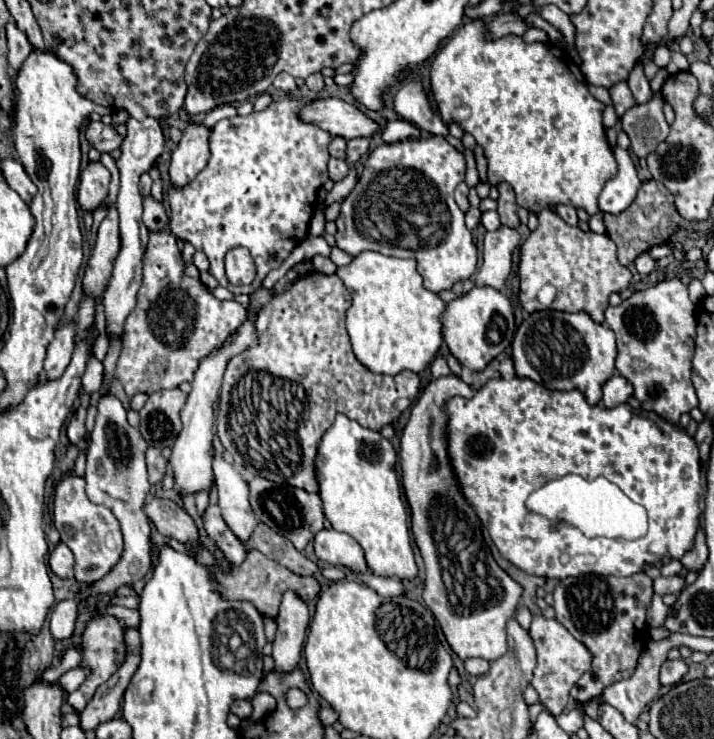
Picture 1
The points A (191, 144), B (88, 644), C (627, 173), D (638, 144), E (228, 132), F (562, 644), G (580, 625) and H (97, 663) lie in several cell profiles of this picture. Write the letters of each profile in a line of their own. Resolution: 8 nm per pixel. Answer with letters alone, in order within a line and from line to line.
A
B H
C
D
E
F
G

